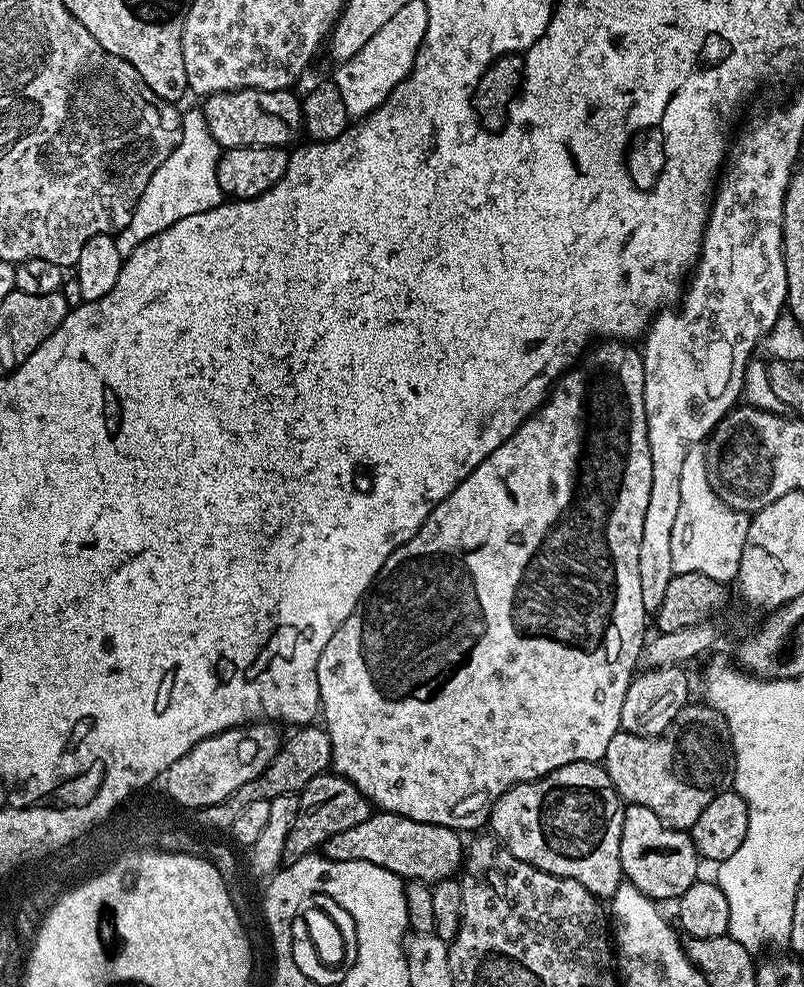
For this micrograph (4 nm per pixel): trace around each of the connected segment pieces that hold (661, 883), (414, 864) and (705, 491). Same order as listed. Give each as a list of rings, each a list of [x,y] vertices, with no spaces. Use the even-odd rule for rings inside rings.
[[[628,804],[624,810],[620,861],[623,879],[657,902],[679,900],[701,875],[702,860],[696,855],[691,835],[687,831],[671,828],[662,822],[662,818],[658,818],[658,814],[654,814],[654,810],[646,810],[646,806],[637,804]]]
[[[376,810],[370,818],[366,818],[366,822],[358,822],[358,826],[350,826],[350,830],[341,830],[340,833],[334,834],[334,838],[330,838],[322,845],[322,854],[327,860],[334,862],[370,862],[374,866],[390,870],[405,881],[423,880],[425,884],[431,886],[437,880],[447,880],[461,871],[466,859],[466,844],[463,839],[460,841],[460,836],[461,833],[454,828],[414,822],[393,812]]]
[[[699,447],[691,448],[682,466],[682,506],[678,506],[670,538],[674,573],[736,573],[742,562],[742,546],[746,546],[749,519],[749,513],[734,510],[726,502],[722,502],[718,494],[714,494],[708,477],[708,457]]]

